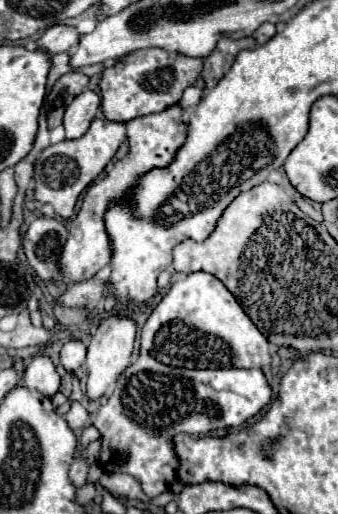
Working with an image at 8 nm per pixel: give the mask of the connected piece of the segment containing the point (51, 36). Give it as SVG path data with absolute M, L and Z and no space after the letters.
M55 24L51 28L47 28L45 36L39 40L39 46L49 52L69 52L77 46L77 40L81 38L81 34L77 32L75 26L67 26L67 24Z

